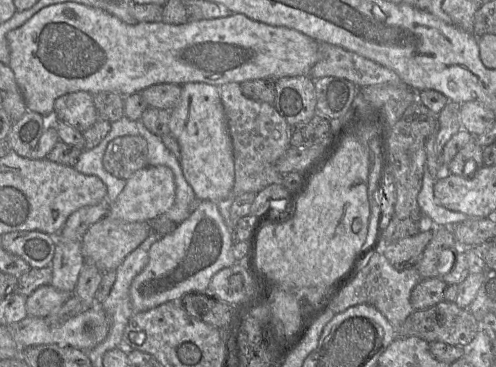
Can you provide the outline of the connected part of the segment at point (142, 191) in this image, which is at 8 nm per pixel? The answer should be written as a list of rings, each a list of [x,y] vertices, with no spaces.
[[[163,165],[146,166],[136,171],[114,202],[109,204],[107,216],[127,222],[147,222],[165,214],[173,206],[176,186],[172,170]]]

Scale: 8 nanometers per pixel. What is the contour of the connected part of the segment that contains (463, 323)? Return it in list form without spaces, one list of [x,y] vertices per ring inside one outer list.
[[[441,301],[425,310],[413,311],[395,329],[396,338],[418,337],[428,343],[467,347],[480,330],[480,323],[469,309]]]

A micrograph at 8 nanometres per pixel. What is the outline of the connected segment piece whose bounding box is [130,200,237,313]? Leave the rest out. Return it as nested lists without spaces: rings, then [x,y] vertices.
[[[202,201],[172,233],[161,237],[150,247],[147,265],[130,286],[133,313],[147,311],[169,301],[178,301],[188,292],[208,289],[215,273],[237,263],[232,246],[231,233],[217,203]]]

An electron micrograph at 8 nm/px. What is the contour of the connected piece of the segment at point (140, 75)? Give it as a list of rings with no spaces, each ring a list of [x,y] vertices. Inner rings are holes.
[[[76,2],[40,9],[22,26],[9,31],[6,40],[10,51],[8,66],[14,73],[26,109],[47,119],[53,117],[55,100],[71,92],[115,92],[125,97],[162,83],[202,82],[220,87],[229,82],[308,75],[318,61],[319,48],[318,41],[295,29],[271,26],[240,13],[179,25],[163,21],[127,24],[99,8]]]

